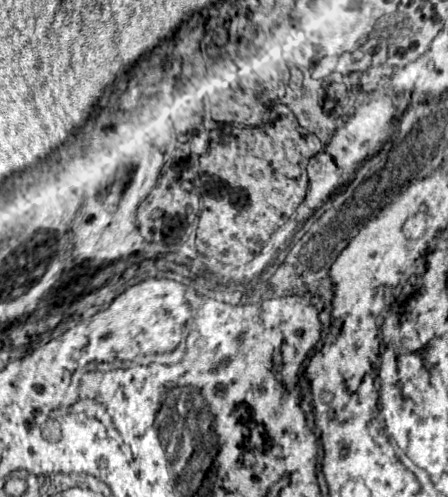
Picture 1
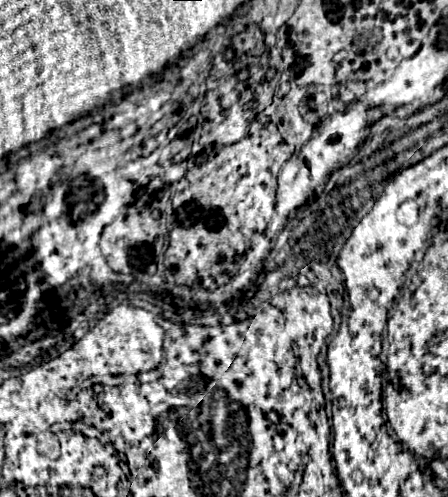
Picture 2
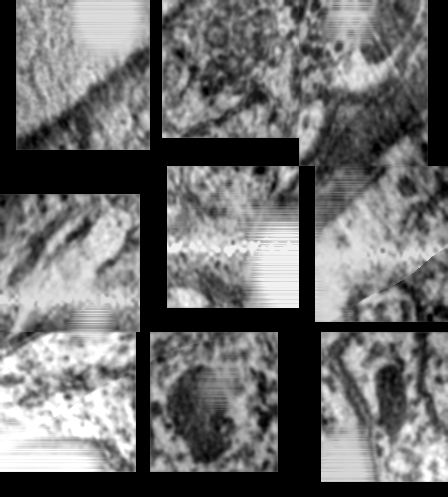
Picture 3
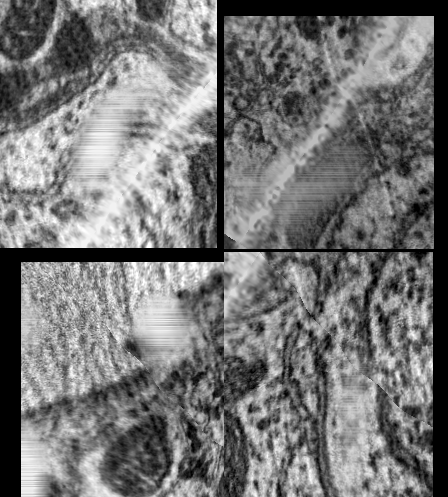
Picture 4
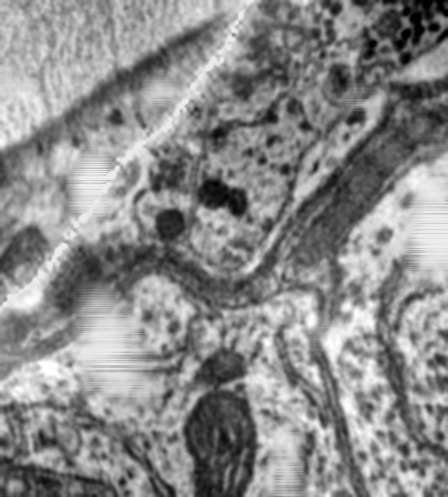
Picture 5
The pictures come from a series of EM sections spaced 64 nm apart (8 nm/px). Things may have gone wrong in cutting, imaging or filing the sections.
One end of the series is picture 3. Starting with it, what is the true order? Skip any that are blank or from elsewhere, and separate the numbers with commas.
3, 1, 2, 5, 4

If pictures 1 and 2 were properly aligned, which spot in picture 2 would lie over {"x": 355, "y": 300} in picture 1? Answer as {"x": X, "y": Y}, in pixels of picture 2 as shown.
{"x": 358, "y": 295}

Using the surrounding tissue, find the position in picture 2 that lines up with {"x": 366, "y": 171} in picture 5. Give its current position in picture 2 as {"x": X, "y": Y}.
{"x": 346, "y": 194}

